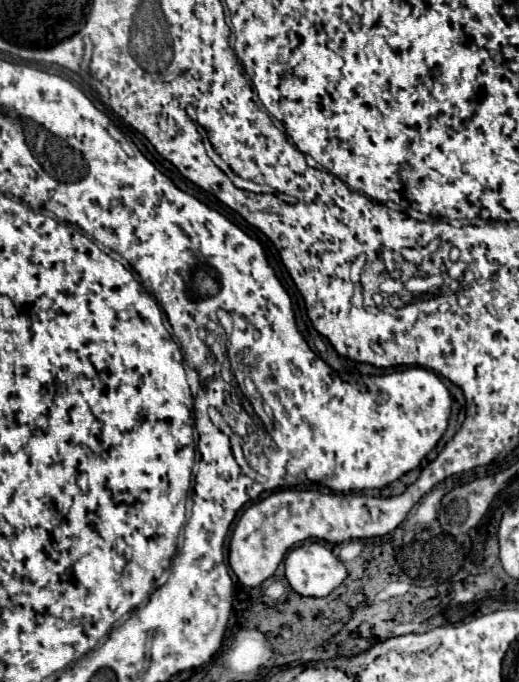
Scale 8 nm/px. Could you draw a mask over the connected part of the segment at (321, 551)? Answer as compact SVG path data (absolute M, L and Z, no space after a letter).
M316 541L294 547L284 565L290 587L302 597L326 597L348 575L342 561Z

